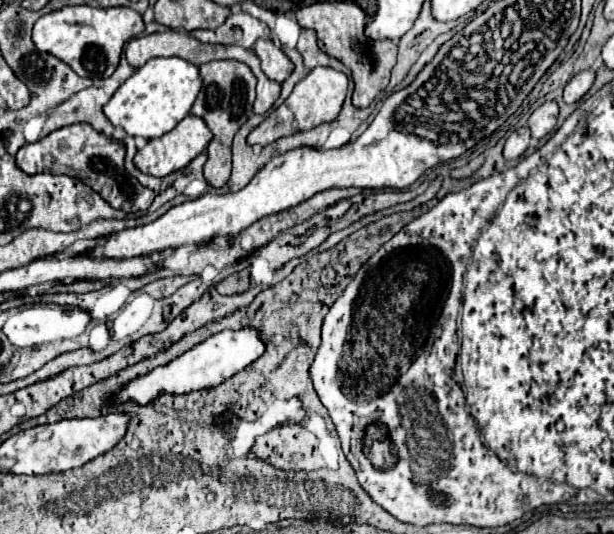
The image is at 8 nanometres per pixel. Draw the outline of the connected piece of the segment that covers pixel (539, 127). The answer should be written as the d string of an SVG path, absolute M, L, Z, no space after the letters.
M545 101L541 107L537 107L527 121L527 125L531 129L531 137L541 139L549 131L553 131L553 127L557 123L557 113L559 113L559 107L555 101Z

